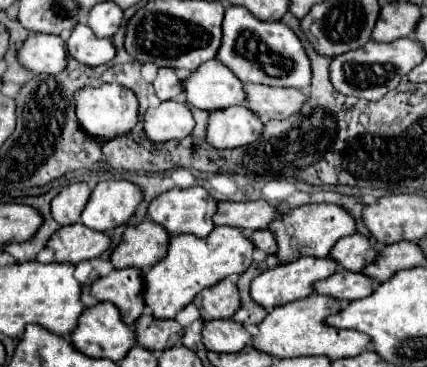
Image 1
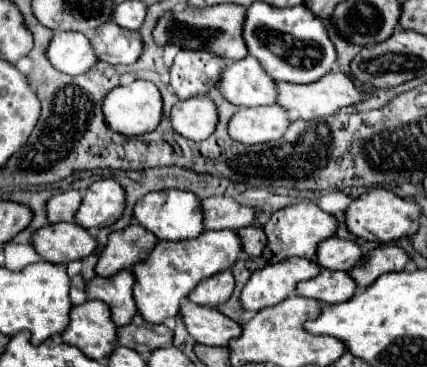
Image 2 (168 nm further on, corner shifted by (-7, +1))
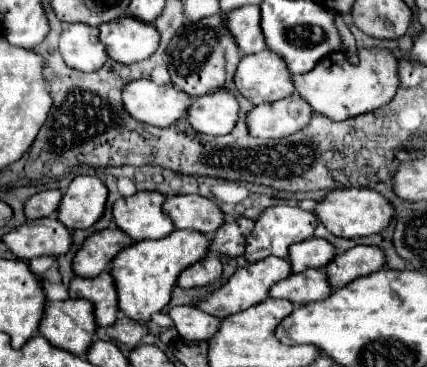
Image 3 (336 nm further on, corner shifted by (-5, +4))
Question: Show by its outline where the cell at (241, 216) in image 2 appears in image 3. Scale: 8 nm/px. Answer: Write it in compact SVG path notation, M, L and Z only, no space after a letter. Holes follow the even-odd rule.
M201 194L169 196L165 212L173 218L175 228L191 228L201 234L213 236L223 226L223 210L211 198Z

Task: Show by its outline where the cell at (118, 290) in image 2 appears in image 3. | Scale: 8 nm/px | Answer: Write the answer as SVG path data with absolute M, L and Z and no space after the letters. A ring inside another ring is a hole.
M101 272L97 278L75 276L69 284L69 296L93 302L99 326L111 326L117 320L119 312L117 290L115 290L115 280L109 272Z

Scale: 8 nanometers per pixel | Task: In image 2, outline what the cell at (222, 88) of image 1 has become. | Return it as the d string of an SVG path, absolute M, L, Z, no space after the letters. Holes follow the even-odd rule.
M251 55L225 67L219 79L219 89L233 105L239 107L273 105L277 101L275 81Z

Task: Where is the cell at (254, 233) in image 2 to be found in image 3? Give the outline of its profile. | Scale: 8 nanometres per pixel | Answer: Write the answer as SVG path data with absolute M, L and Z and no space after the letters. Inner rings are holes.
M239 218L235 222L225 222L211 244L211 252L225 254L225 256L243 256L247 234L253 230L255 222L247 218Z

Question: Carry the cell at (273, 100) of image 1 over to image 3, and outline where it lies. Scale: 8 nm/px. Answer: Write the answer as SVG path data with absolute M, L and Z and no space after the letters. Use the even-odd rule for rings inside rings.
M381 48L359 50L359 58L359 66L349 66L345 52L333 52L325 56L311 72L293 78L295 92L313 108L313 112L335 122L371 112L387 104L395 96L395 90L399 86L397 60L389 56L389 50Z

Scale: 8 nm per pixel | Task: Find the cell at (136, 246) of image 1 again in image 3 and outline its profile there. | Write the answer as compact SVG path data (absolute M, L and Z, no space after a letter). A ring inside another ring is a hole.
M117 226L95 232L85 240L83 248L73 258L75 274L83 278L99 276L103 270L109 268L113 258L129 244L133 244L133 240Z

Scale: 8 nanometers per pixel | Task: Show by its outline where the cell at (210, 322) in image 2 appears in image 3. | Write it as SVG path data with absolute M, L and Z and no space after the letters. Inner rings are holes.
M175 306L169 310L169 316L185 340L209 340L221 326L221 320L217 316L211 316L197 306Z

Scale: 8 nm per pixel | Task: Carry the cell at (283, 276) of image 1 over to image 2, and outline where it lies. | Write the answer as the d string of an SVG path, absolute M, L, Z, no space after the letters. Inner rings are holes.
M291 257L283 259L275 265L265 265L251 273L247 285L241 291L241 307L245 311L261 311L265 307L277 305L287 299L299 281L311 279L321 271L311 259Z

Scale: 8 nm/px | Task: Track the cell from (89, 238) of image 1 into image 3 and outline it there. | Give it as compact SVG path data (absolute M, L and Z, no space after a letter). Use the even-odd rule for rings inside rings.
M49 216L11 230L3 236L3 242L17 258L33 260L39 256L67 254L73 244L73 236L65 224L61 224L55 216Z

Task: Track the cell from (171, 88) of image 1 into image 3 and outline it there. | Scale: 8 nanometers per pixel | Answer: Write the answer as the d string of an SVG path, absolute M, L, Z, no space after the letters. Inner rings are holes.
M223 14L209 16L181 28L173 40L169 42L169 74L173 86L183 90L189 96L203 96L213 90L223 88L225 84L225 48L223 44L229 40L229 32L225 32Z

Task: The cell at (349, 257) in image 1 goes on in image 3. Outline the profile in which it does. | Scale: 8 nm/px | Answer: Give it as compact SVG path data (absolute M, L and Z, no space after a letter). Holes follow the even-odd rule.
M309 238L289 248L289 262L293 272L305 272L307 268L325 268L335 258L335 246L325 238Z

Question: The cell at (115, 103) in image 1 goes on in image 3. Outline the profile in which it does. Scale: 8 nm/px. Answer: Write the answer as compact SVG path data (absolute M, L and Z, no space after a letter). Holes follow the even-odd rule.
M147 78L123 86L125 112L143 124L159 128L171 126L175 120L185 116L189 104L191 98L175 86L159 86Z

